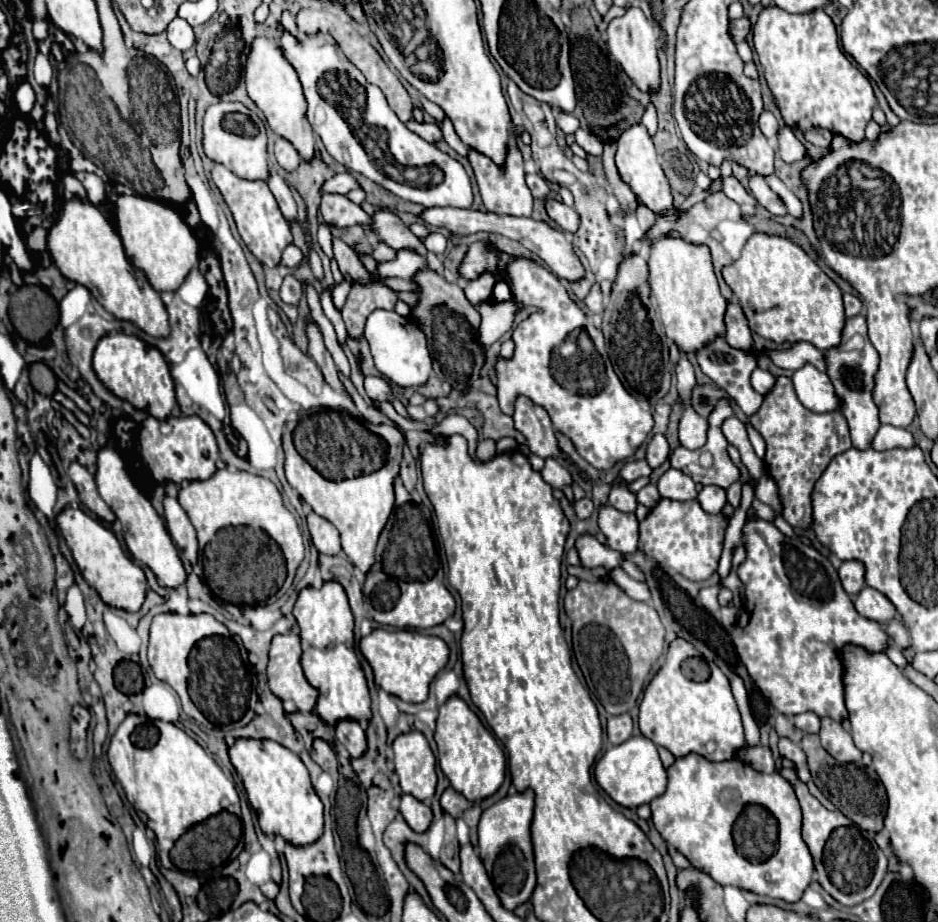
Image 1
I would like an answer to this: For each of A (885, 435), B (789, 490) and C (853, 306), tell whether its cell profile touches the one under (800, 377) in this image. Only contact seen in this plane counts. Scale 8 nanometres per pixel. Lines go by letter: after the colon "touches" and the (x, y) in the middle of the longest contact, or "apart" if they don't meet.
A: apart
B: touches (804, 405)
C: apart

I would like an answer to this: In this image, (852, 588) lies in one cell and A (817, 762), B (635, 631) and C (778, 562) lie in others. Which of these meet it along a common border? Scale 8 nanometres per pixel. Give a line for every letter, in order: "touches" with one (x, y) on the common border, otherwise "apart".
A: apart
B: apart
C: touches (842, 583)

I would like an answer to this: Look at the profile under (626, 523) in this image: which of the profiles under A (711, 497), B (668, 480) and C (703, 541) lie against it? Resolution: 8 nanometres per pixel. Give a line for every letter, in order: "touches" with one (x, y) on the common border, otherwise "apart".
A: apart
B: apart
C: touches (637, 536)

